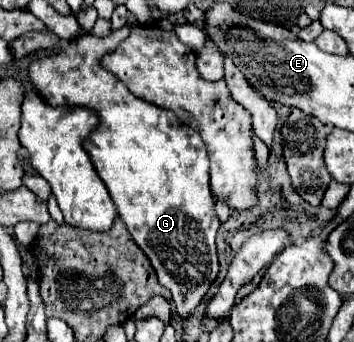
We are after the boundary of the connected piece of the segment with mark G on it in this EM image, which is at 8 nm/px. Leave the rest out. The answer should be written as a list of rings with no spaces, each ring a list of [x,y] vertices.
[[[126,23],[124,27],[112,31],[110,37],[94,37],[90,33],[80,35],[78,39],[58,49],[54,55],[42,61],[34,61],[30,65],[30,81],[36,91],[40,91],[40,95],[52,105],[84,105],[98,111],[100,125],[84,141],[84,149],[88,151],[100,179],[106,183],[118,217],[126,223],[132,239],[150,259],[160,285],[172,293],[180,319],[186,321],[218,277],[218,255],[214,239],[220,221],[216,217],[214,195],[208,185],[208,155],[200,135],[180,123],[174,111],[162,111],[154,103],[136,99],[118,77],[100,67],[100,57],[112,51],[122,39],[126,39],[132,27],[132,23]]]

